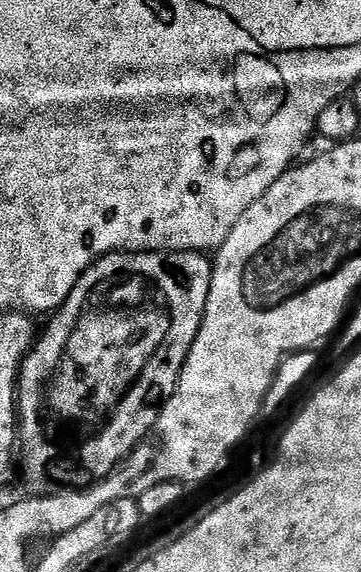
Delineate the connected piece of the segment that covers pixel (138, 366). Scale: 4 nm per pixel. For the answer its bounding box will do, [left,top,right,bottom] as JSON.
[17,252,213,494]

